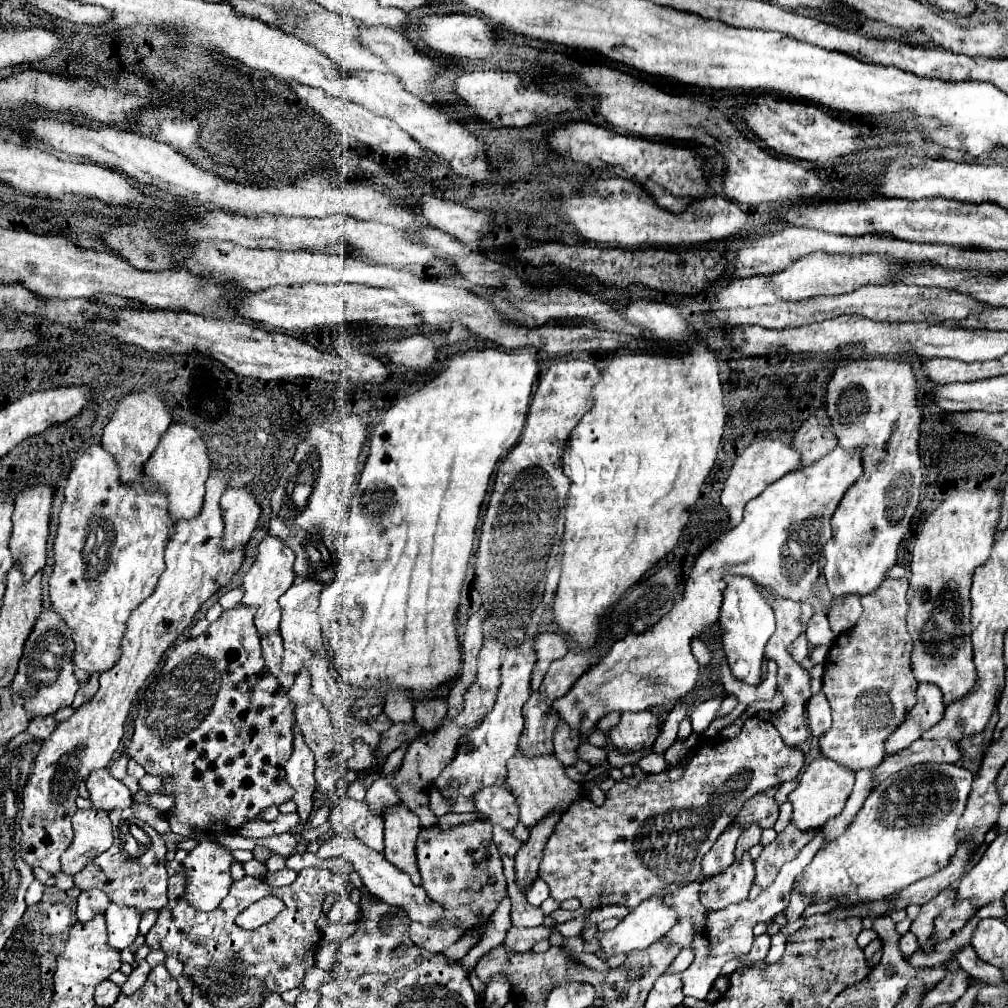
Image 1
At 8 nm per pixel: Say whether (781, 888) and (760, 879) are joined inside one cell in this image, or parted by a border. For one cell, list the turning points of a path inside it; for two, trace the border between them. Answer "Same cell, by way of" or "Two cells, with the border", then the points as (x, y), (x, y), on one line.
Two cells, with the border (762, 890), (767, 889), (767, 887), (773, 884), (781, 867), (786, 862), (794, 859), (799, 854), (799, 851), (818, 835), (819, 831)

